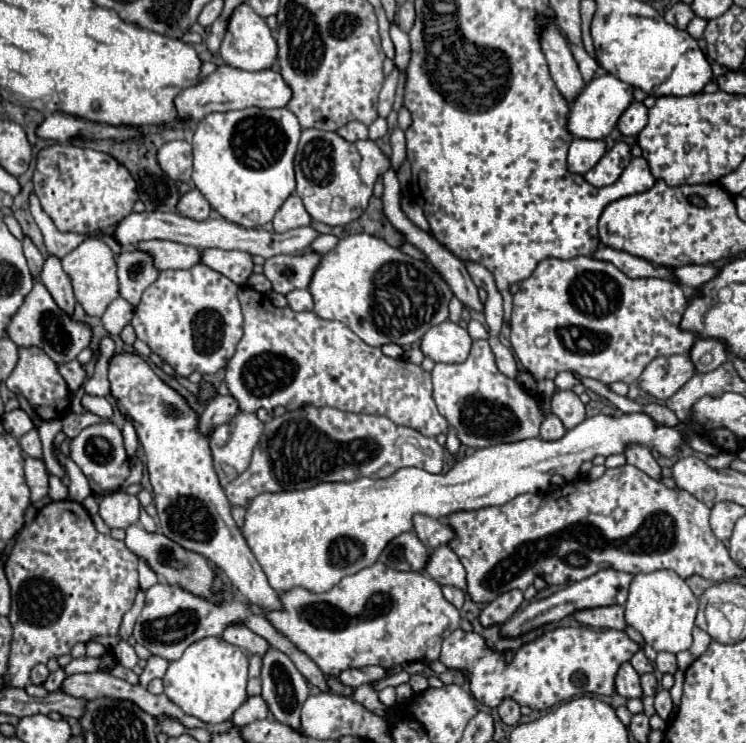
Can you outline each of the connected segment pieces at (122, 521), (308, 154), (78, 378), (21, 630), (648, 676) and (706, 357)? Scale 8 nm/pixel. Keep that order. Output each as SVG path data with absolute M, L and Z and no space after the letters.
M114 493L100 501L100 517L108 527L120 527L126 529L130 523L138 521L140 503L136 495L128 493Z
M306 129L302 131L298 153L294 159L296 195L314 221L324 225L348 225L356 221L368 207L374 183L390 169L390 159L375 141L346 141L338 133Z
M76 359L68 361L68 363L60 363L58 373L64 377L64 381L68 383L70 391L76 391L86 381L86 373L84 373L82 365Z
M52 501L38 509L32 525L22 529L4 563L12 589L12 611L8 619L14 627L4 683L8 687L26 687L30 683L30 669L36 663L48 663L54 657L66 655L76 643L88 643L100 635L116 635L124 613L134 605L134 595L138 593L136 567L138 557L124 545L124 541L98 533L82 503Z
M644 673L644 675L640 677L640 683L642 683L644 695L656 695L656 691L658 691L658 681L656 681L656 677L654 677L652 673Z
M696 339L688 353L690 361L694 363L696 373L708 373L720 367L728 359L726 345L716 339Z

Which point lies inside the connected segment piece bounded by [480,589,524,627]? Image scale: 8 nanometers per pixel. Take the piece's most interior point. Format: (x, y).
(503, 608)

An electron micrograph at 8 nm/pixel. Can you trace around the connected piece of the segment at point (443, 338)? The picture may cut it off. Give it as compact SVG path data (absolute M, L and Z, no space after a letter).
M452 321L430 327L420 341L424 357L430 357L434 363L462 363L470 353L470 345L468 331Z

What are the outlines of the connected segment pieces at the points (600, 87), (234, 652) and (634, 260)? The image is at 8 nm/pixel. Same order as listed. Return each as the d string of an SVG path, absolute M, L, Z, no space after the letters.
M606 73L598 79L592 79L580 95L574 99L570 113L568 113L568 131L578 139L604 139L610 135L610 131L616 127L620 115L626 111L626 107L632 103L632 87L628 83L622 83L618 77Z
M206 637L192 643L184 655L170 663L164 675L164 693L182 711L206 723L222 723L248 699L248 655L222 637Z
M600 247L594 253L594 257L614 263L622 273L626 273L632 279L638 279L638 277L660 277L660 279L676 281L676 277L672 275L672 271L668 267L656 267L650 261L638 259L638 257L634 257L630 253L624 253L624 251L616 251L616 249L610 249L610 247Z

